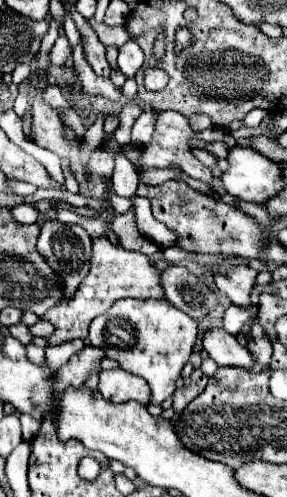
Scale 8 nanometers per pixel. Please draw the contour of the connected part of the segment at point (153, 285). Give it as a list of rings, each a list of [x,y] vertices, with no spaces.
[[[96,239],[92,245],[92,259],[90,259],[90,273],[80,283],[78,291],[68,303],[54,305],[46,311],[42,319],[50,321],[56,329],[52,335],[46,337],[46,345],[60,345],[66,339],[86,339],[88,327],[94,317],[106,313],[116,299],[162,299],[164,289],[160,287],[160,271],[150,263],[150,259],[142,253],[126,251],[122,247],[114,247],[108,239]]]

